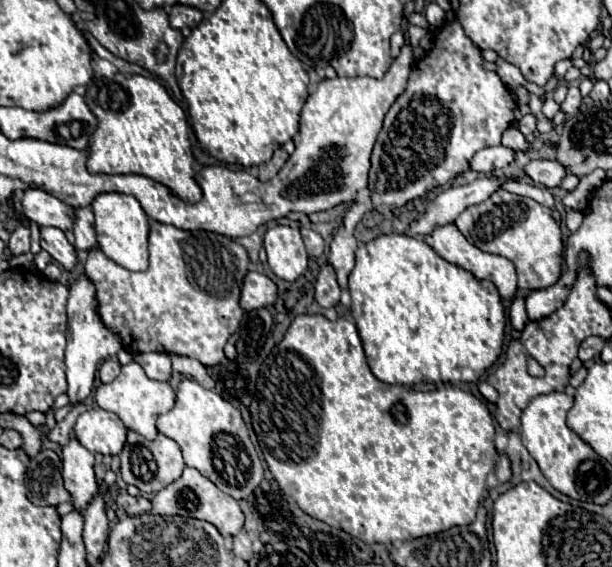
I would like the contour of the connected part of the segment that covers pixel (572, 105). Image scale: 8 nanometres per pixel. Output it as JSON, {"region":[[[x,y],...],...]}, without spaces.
{"region":[[[571,85],[565,101],[561,103],[561,111],[567,113],[567,115],[575,115],[575,113],[579,111],[581,99],[583,99],[583,97],[581,97],[581,93],[579,93],[579,87],[577,87],[577,85]]]}

